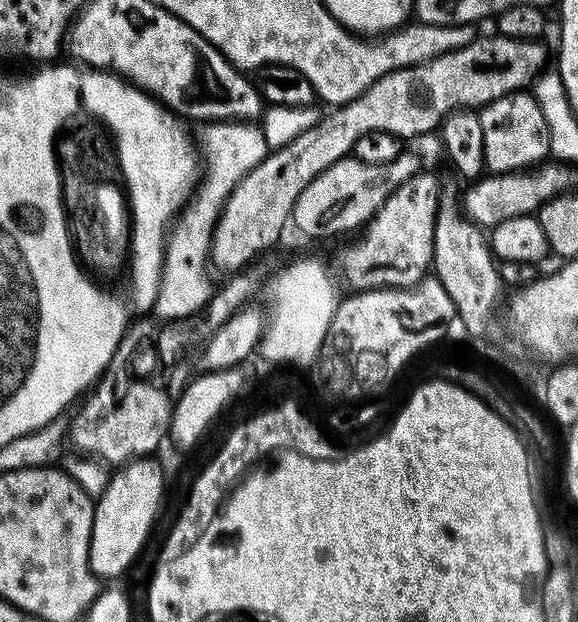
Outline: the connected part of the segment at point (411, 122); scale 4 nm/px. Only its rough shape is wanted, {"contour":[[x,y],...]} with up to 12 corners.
{"contour":[[478,35],[383,75],[266,152],[225,200],[209,260],[232,275],[307,183],[368,132],[421,137],[525,91],[541,41]]}

